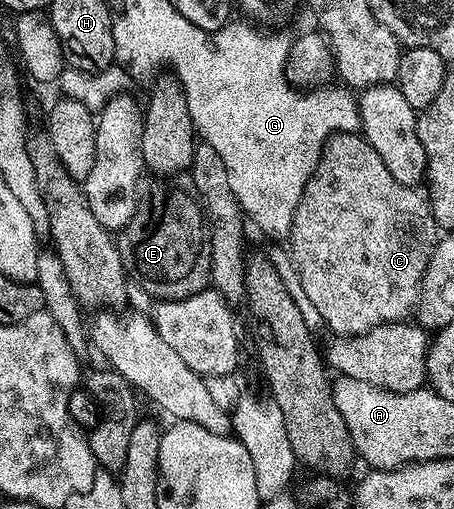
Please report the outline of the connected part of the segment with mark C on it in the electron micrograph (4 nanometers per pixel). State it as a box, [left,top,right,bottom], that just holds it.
[290,131,438,337]

